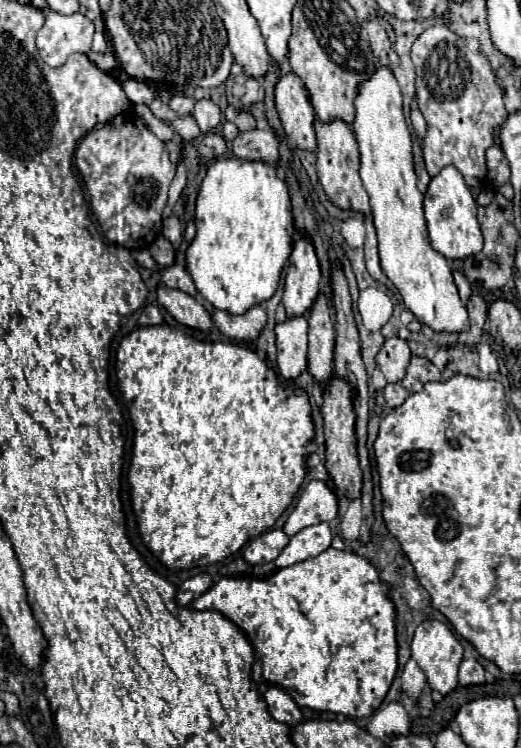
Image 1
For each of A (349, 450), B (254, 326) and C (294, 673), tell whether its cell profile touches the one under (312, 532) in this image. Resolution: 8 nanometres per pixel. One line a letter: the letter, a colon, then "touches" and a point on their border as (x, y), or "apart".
A: apart
B: apart
C: touches (305, 559)

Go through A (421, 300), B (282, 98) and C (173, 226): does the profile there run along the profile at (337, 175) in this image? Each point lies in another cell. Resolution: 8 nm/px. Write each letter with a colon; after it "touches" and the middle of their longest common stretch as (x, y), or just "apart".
A: touches (359, 173)
B: touches (315, 136)
C: apart

